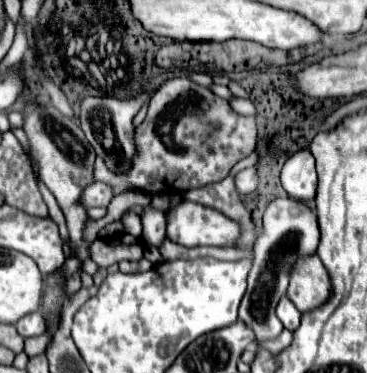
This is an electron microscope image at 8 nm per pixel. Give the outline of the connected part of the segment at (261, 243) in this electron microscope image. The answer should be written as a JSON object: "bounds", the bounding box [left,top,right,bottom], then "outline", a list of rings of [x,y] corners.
{"bounds":[240,198,320,340],"outline":[[[276,198],[264,212],[264,230],[254,244],[252,270],[248,274],[248,290],[240,302],[240,320],[254,330],[256,340],[276,338],[282,332],[282,322],[276,316],[278,300],[286,294],[288,274],[298,256],[310,256],[316,252],[320,240],[316,214],[304,202],[294,198]]]}

